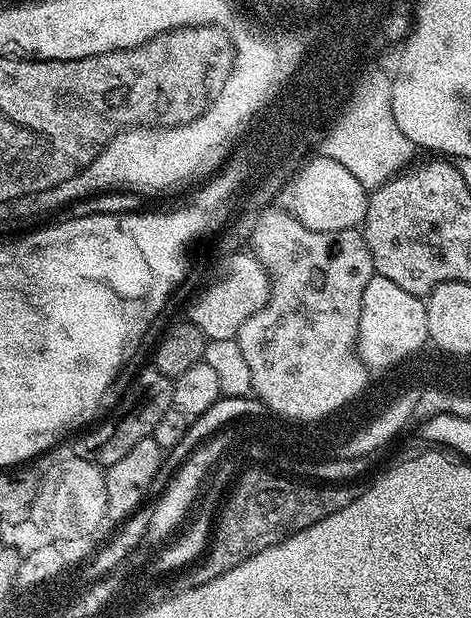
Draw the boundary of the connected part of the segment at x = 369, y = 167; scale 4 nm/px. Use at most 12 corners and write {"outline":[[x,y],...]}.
{"outline":[[376,71],[326,149],[373,191],[416,150],[395,129]]}

